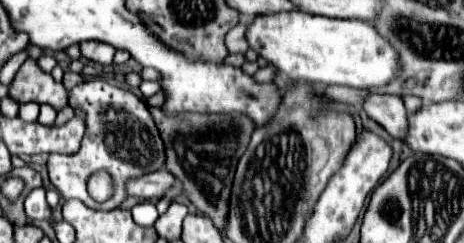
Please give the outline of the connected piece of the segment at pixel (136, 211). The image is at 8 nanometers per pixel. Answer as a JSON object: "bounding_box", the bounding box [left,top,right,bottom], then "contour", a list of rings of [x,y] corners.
{"bounding_box":[132,201,158,227],"contour":[[[142,201],[138,205],[132,207],[132,217],[138,225],[142,227],[152,227],[158,219],[158,211],[156,211],[156,205],[152,201]]]}

